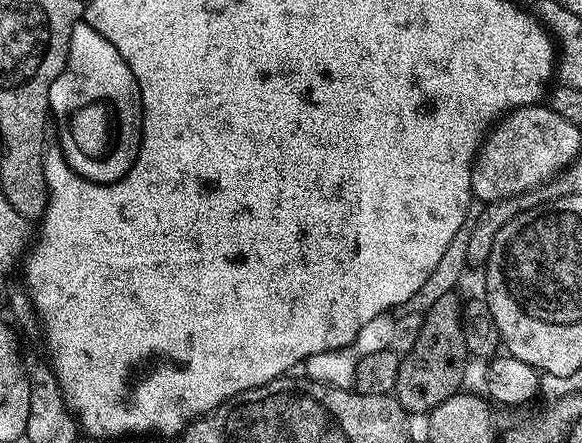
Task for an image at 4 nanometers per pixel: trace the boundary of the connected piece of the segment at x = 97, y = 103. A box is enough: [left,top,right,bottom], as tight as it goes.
[49,23,141,185]

